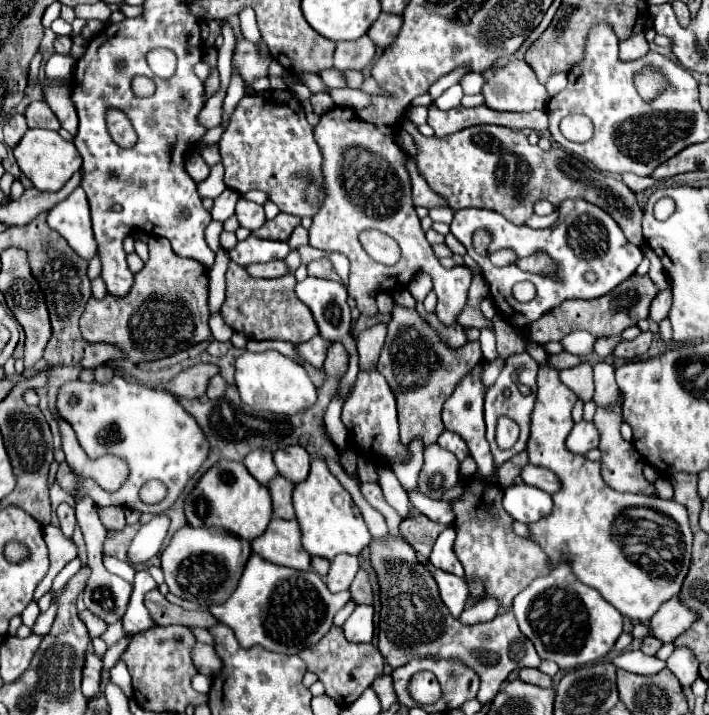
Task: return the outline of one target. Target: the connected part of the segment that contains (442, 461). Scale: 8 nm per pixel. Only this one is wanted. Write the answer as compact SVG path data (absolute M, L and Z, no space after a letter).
M429 445L425 449L425 463L419 473L417 489L431 497L441 499L445 491L449 491L459 481L459 461L453 453L447 449L435 445Z

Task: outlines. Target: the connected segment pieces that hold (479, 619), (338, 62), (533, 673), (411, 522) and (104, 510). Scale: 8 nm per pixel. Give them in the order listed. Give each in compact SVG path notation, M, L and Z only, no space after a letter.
M485 599L485 601L479 601L475 603L473 607L465 609L463 615L459 617L459 621L463 623L485 623L485 621L491 621L499 611L499 605L495 599Z
M363 35L357 41L341 41L337 43L337 49L335 49L335 69L363 71L373 61L375 53L377 53L377 47L367 35Z
M521 669L519 679L525 683L531 683L531 685L539 685L539 687L551 687L553 685L551 677L541 673L539 669Z
M421 513L403 519L401 525L399 525L403 537L405 537L405 539L413 545L413 549L415 549L421 557L425 557L425 559L429 557L435 539L439 537L439 533L441 533L445 527L447 527L447 525L429 521L429 519L427 519L425 515L421 515Z
M99 507L97 509L97 515L101 519L101 523L107 527L107 529L113 529L113 531L121 531L125 529L125 509L123 507Z

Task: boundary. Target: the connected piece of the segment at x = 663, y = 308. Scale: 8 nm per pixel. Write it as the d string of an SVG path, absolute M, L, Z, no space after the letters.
M661 291L661 293L655 295L655 299L651 303L649 319L655 321L655 323L659 323L659 321L663 321L667 317L669 309L671 309L671 291Z

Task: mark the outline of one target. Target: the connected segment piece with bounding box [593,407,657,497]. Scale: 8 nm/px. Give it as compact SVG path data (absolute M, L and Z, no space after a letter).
M599 407L597 413L595 413L595 419L593 419L595 427L599 429L599 451L601 451L601 475L603 475L603 481L615 489L615 491L621 491L621 493L639 493L639 495L657 495L657 489L651 481L647 481L643 477L643 465L641 465L641 457L637 453L637 449L623 441L621 433L619 433L619 425L621 425L621 407L615 407L615 409L603 409Z

